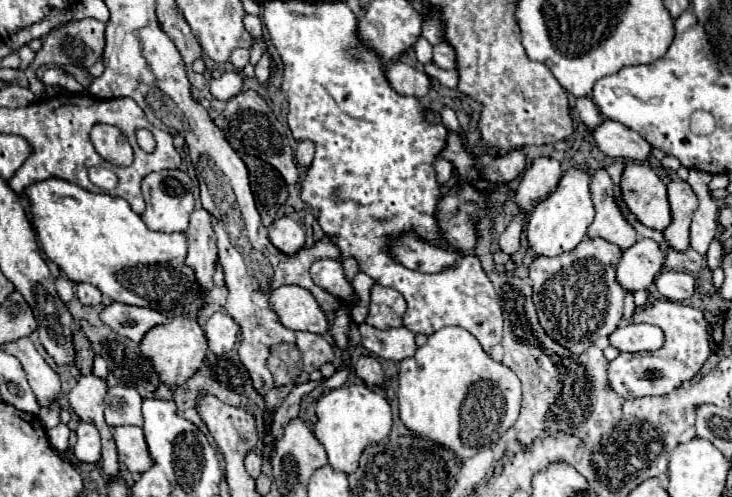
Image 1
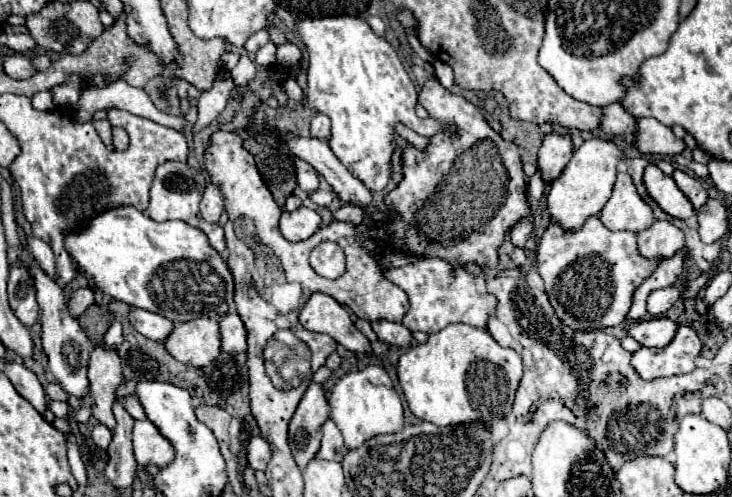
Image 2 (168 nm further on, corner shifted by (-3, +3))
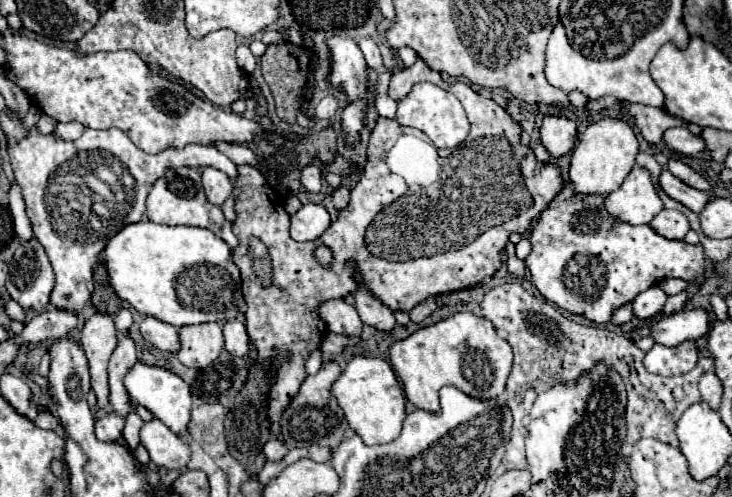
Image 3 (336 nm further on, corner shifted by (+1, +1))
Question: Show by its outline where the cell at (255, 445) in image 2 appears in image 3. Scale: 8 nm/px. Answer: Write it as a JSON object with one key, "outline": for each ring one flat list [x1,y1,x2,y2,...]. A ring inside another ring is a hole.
{"outline":[[270,439,264,447,262,447,262,455,266,457,266,461,280,461,284,455,286,455,288,447,278,443,276,439]]}

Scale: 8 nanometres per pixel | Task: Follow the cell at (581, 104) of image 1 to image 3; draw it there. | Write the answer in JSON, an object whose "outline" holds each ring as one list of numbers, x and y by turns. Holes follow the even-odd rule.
{"outline":[[622,103,622,113,632,119,632,125,638,129,638,133,652,145,660,145,662,133,670,127,686,125,686,121,668,115,662,109,638,105,638,103]]}

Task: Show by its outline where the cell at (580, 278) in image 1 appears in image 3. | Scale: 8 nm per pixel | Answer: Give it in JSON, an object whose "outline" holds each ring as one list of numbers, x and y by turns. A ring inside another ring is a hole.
{"outline":[[574,195,562,201,556,209,546,209,530,233,532,253,524,261,530,269,532,283,552,303,568,313,586,317,596,325,604,325,612,319,614,311,630,303,638,293,656,285,664,277,680,277,694,281,704,275,704,253,702,245,686,245,684,241,670,241,656,235,650,225,632,227,620,223,604,211,604,199,598,195]]}

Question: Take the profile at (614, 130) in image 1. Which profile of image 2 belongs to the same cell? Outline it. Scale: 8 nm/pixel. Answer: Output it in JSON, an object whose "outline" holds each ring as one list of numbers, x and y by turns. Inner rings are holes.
{"outline":[[640,119,638,121,638,133,636,133,636,147,640,153,660,153,660,155,672,155,682,153,686,149,684,141,678,139,670,127,662,125,656,119]]}

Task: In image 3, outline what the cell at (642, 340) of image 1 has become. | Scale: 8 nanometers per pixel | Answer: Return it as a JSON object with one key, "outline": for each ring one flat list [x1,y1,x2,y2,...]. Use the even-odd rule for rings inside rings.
{"outline":[[692,309,692,311,680,311,662,317,658,323,650,327,650,337,658,345,676,347,682,341,694,341,708,333,708,313,704,309]]}

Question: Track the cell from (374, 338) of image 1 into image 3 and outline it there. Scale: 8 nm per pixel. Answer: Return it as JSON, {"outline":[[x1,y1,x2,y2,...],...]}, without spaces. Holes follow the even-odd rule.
{"outline":[[360,287,354,293,354,297,356,297,354,307,356,307,364,325,370,325,370,327,374,327,378,331,386,331,386,333,390,333,396,327,394,313,384,303,380,303,376,297,368,295,366,289]]}

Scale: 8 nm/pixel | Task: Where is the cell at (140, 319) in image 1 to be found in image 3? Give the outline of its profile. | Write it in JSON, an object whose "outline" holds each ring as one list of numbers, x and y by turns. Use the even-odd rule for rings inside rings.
{"outline":[[144,317,140,323,140,333,142,337,152,343,154,347,158,347,160,351,178,351,180,343,178,343,178,329,156,319,156,317]]}

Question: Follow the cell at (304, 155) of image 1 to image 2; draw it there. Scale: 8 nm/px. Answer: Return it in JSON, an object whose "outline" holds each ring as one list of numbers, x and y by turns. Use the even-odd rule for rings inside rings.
{"outline":[[318,113,312,119,312,127,310,127,310,135,316,139,324,139,330,135,330,121,328,117,324,117,324,113]]}

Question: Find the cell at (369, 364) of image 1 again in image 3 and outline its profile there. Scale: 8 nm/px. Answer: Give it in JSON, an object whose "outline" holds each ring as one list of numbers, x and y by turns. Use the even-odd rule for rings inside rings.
{"outline":[[332,299,332,301,322,301,316,307,318,317,328,325,328,329,336,335,346,335,346,337,360,337,362,333,362,321,356,313,356,309,342,299]]}

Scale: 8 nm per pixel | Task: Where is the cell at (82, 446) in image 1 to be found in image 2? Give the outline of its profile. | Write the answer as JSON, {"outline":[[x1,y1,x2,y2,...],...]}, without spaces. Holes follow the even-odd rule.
{"outline":[[98,423,98,425,92,429,92,439,94,439,96,447,108,449,108,445,110,445,110,441,112,441,112,431,110,431,106,425,100,425,100,423]]}

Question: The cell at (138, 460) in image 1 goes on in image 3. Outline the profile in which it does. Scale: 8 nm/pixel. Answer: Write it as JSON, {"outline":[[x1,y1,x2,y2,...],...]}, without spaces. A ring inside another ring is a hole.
{"outline":[[152,419,140,429,140,443,146,447,150,461,164,469,184,469,190,461,190,447,178,435,172,435,164,423]]}

